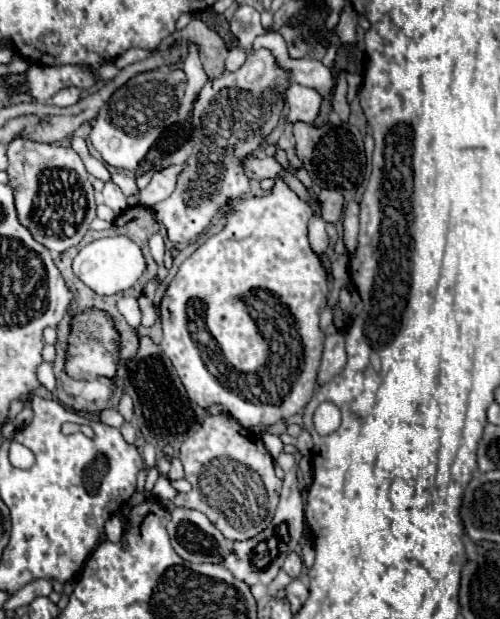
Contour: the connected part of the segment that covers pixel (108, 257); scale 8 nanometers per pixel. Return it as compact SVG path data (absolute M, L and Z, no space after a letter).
M127 236L101 238L79 250L79 254L73 260L73 272L95 294L111 296L111 294L129 290L141 278L141 274L145 272L145 258L143 258L141 248Z

